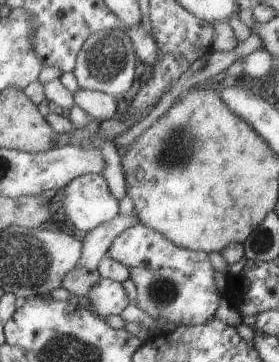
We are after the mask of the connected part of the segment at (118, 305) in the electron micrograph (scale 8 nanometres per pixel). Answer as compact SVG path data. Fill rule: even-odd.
M99 278L86 298L92 302L90 311L100 318L120 314L130 304L130 298L126 295L122 283L110 279Z

